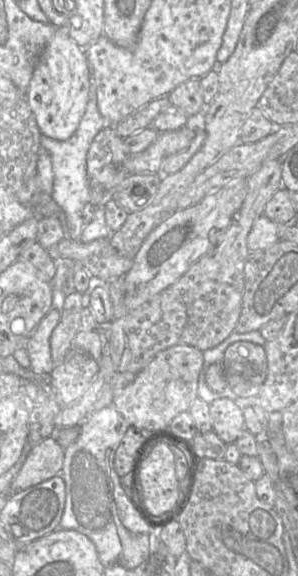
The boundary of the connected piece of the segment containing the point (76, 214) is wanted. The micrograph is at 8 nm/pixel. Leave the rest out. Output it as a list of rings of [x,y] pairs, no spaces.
[[[90,73],[89,98],[86,110],[81,118],[75,133],[66,141],[40,136],[40,146],[44,147],[51,156],[54,174],[51,197],[64,212],[65,237],[79,240],[84,227],[82,211],[85,204],[90,203],[96,207],[105,206],[112,199],[112,192],[108,191],[96,180],[89,178],[86,170],[86,158],[94,137],[107,125],[107,121],[99,112],[97,106],[96,85]]]

